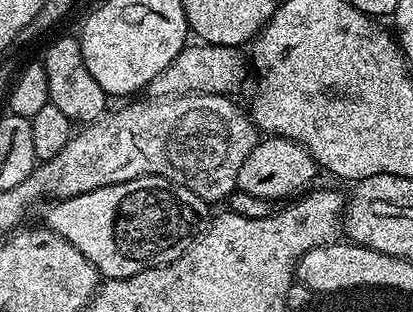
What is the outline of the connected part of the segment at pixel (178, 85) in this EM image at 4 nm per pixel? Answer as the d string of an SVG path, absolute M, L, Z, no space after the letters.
M189 43L185 48L151 79L147 90L150 98L178 97L180 93L224 93L237 95L245 85L245 80L250 79L251 69L247 64L240 48L231 45L207 45L204 43Z

